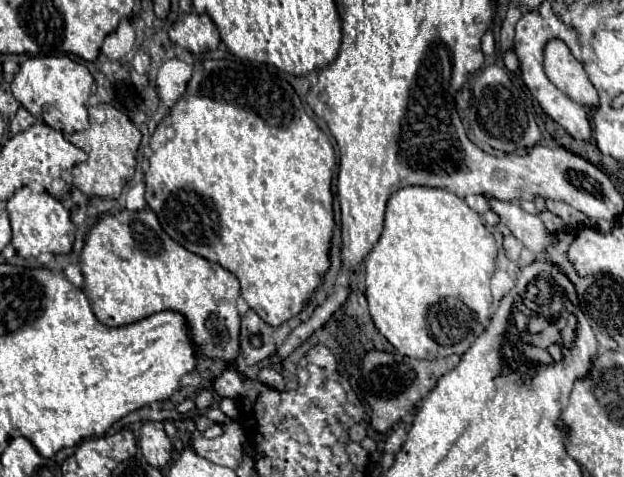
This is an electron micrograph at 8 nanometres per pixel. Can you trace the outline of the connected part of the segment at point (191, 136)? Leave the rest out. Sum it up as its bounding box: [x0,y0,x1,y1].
[145,60,335,326]

